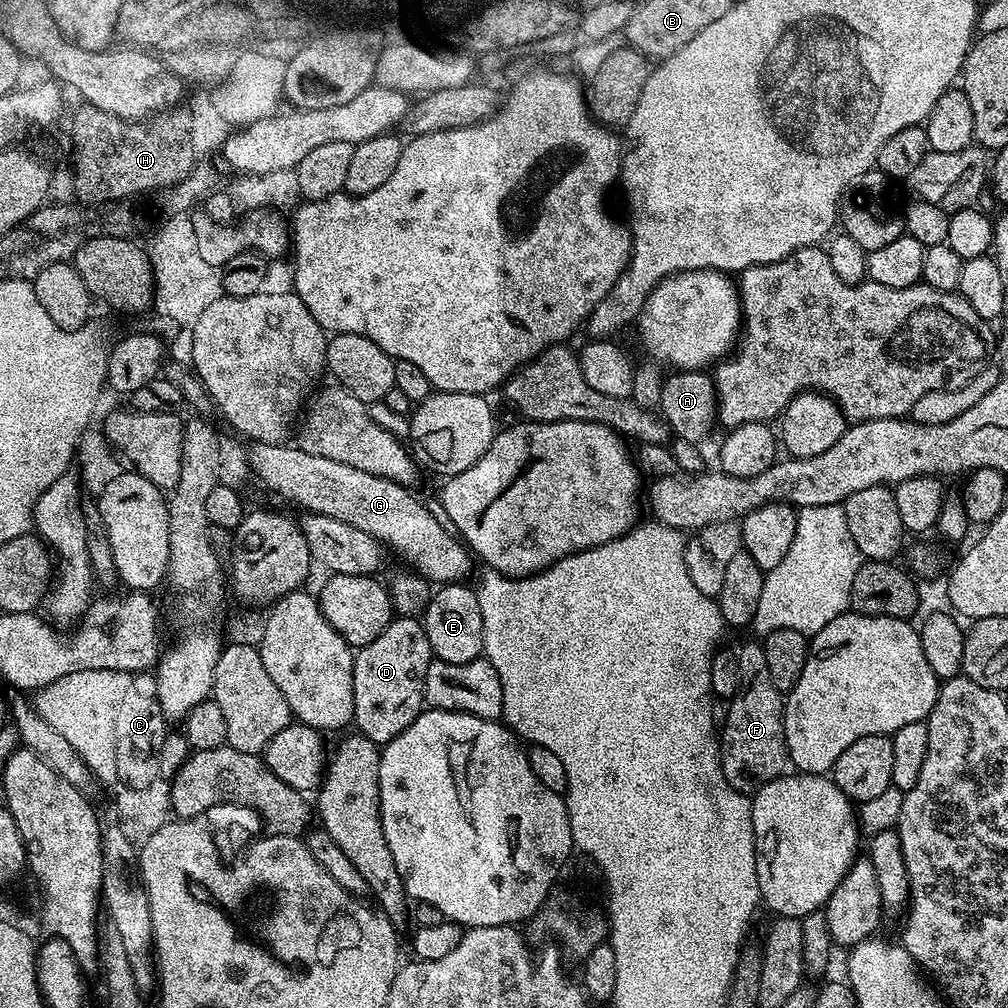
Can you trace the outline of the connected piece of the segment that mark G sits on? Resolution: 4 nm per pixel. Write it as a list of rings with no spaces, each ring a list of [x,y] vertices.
[[[256,442],[248,452],[249,466],[270,491],[277,492],[284,500],[293,500],[304,512],[326,514],[338,518],[338,522],[358,526],[358,530],[373,536],[385,549],[392,551],[393,548],[433,585],[458,584],[469,579],[473,553],[445,527],[439,515],[436,517],[422,501],[412,497],[411,487],[366,474],[366,470],[354,470],[354,466],[346,466],[346,462],[334,462],[334,458],[322,458],[298,446],[288,446],[284,442]]]

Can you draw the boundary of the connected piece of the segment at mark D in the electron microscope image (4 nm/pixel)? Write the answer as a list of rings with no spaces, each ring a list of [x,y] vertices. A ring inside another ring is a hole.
[[[396,616],[370,642],[362,649],[355,653],[352,665],[354,666],[354,714],[352,719],[359,735],[365,736],[367,740],[373,740],[377,746],[389,744],[406,726],[410,726],[420,717],[424,703],[424,683],[426,682],[426,670],[433,662],[432,647],[430,638],[426,638],[426,630],[419,619],[411,616]]]

